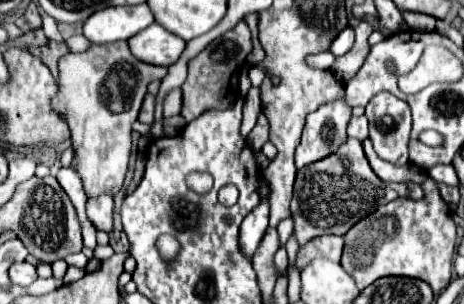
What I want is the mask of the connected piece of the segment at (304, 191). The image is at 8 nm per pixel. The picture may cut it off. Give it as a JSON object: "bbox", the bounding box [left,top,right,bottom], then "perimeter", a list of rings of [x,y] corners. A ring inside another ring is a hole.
{"bbox":[290,139,398,247],"perimeter":[[[348,139],[348,143],[342,145],[334,155],[328,155],[326,159],[298,171],[290,205],[294,219],[292,235],[296,237],[300,247],[322,235],[346,235],[346,231],[350,231],[354,223],[362,221],[380,205],[386,205],[396,197],[398,193],[390,189],[388,183],[378,179],[378,175],[374,175],[364,155],[362,143],[356,139]]]}

